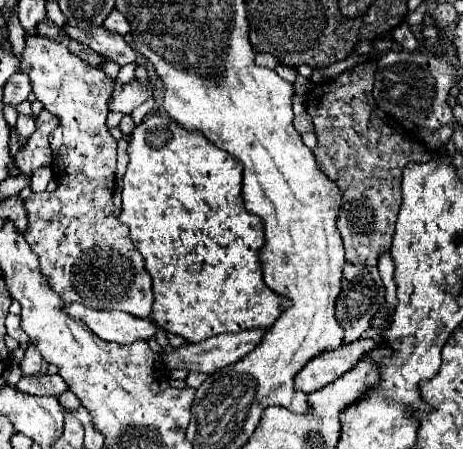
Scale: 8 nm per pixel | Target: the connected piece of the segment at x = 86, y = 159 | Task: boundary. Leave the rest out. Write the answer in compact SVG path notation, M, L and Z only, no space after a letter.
M25 33L25 49L19 61L19 71L29 75L37 101L41 101L47 111L59 117L59 127L55 127L49 137L57 189L53 193L31 193L25 199L31 223L25 241L39 255L41 275L65 303L83 303L91 309L117 309L133 317L149 317L153 305L151 275L143 265L143 255L129 239L129 229L117 219L121 209L113 205L117 139L113 139L105 127L107 99L113 93L113 79L105 75L99 67L91 67L77 55L69 53L63 43L55 43L47 37L29 33Z

